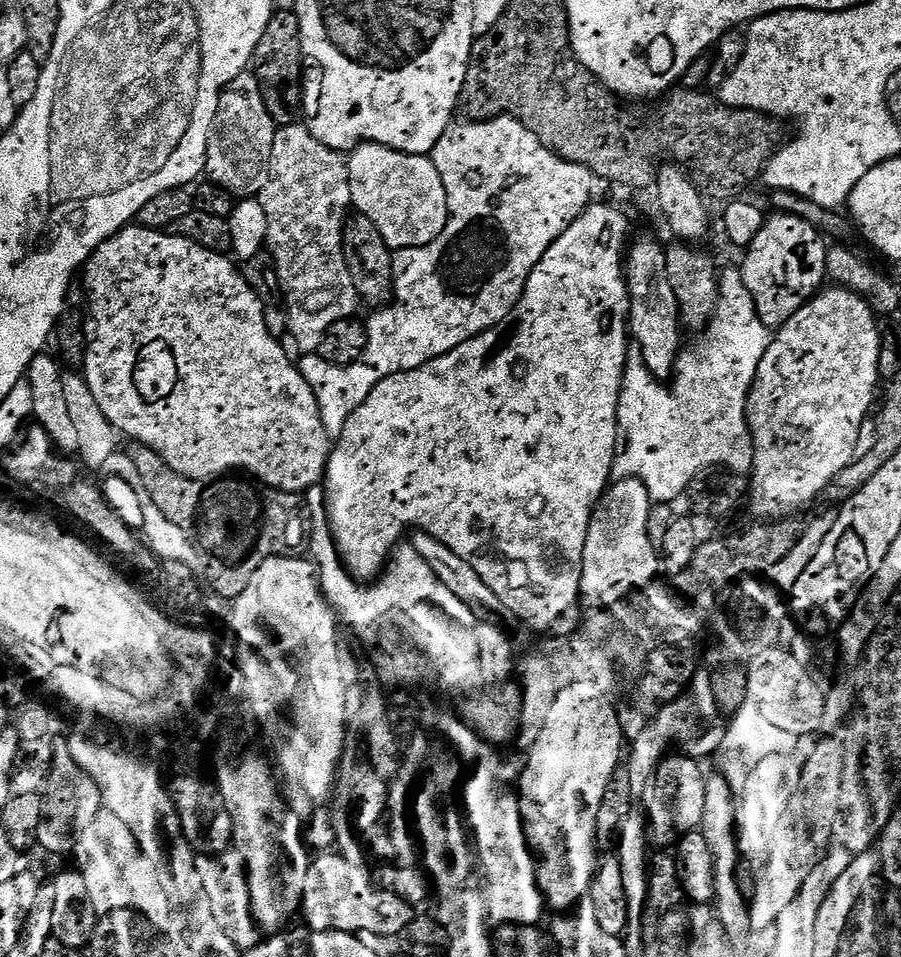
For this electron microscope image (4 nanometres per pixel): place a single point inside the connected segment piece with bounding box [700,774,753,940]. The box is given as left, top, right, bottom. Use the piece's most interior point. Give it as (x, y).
(719, 823)

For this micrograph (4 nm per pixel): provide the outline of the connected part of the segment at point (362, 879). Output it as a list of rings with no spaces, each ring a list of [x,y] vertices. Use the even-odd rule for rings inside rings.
[[[320,854],[308,865],[306,890],[302,901],[302,917],[313,932],[360,931],[380,935],[407,933],[414,919],[413,905],[402,898],[384,891],[374,883],[370,872],[351,864],[344,856]]]

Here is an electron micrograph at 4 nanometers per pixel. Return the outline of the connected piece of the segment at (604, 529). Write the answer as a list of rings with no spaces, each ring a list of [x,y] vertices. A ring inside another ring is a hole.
[[[635,478],[617,479],[600,497],[596,509],[592,511],[590,526],[586,534],[586,546],[582,554],[582,582],[580,594],[585,605],[607,606],[624,600],[637,588],[645,588],[658,576],[658,549],[650,542],[647,533],[647,516],[653,506],[648,496],[648,488],[641,480]]]

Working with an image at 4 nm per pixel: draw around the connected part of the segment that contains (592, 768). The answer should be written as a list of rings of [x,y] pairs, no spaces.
[[[590,682],[566,686],[566,690],[562,690],[562,694],[554,698],[554,706],[550,706],[546,726],[542,726],[540,737],[531,745],[532,753],[528,756],[528,765],[522,768],[518,776],[524,833],[528,839],[528,846],[538,861],[536,881],[540,884],[540,893],[544,896],[545,905],[549,909],[557,908],[557,913],[560,914],[575,909],[589,895],[592,881],[596,879],[598,814],[608,785],[612,783],[621,767],[620,751],[623,748],[625,751],[626,748],[626,741],[616,717],[617,705],[612,705],[608,700],[611,699],[605,692]]]

